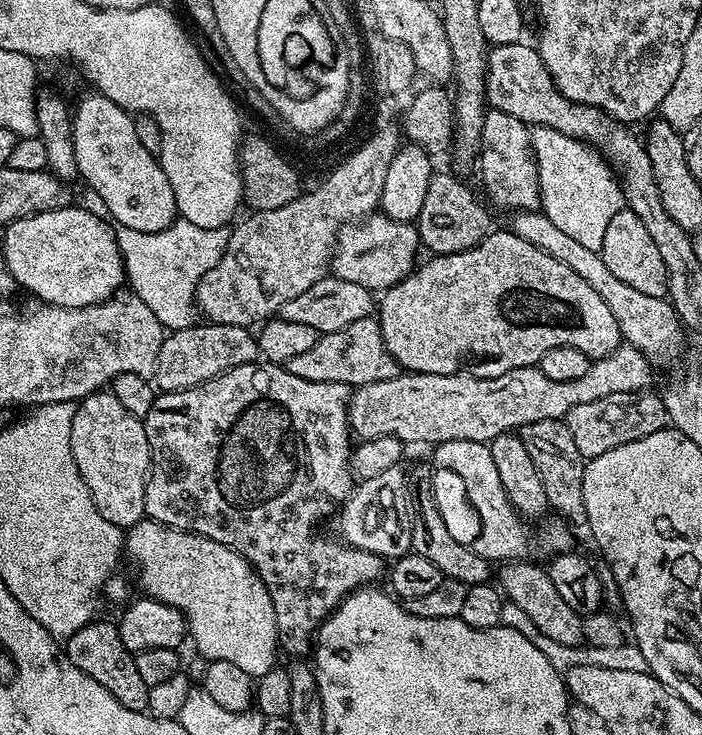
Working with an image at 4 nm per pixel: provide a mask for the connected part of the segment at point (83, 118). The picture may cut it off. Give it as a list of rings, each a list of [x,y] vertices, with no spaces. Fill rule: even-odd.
[[[96,95],[82,97],[72,108],[74,158],[78,161],[79,179],[102,197],[109,217],[119,227],[139,232],[166,230],[178,218],[170,178],[166,178],[159,159],[138,139],[133,113],[118,107],[109,96]]]

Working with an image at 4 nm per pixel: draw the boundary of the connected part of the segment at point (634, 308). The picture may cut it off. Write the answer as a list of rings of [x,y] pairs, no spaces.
[[[533,210],[530,212],[513,212],[510,219],[510,231],[518,234],[518,238],[526,238],[530,246],[538,246],[550,258],[558,258],[562,266],[570,266],[578,274],[578,278],[586,278],[598,294],[602,294],[602,302],[610,306],[610,311],[614,313],[614,319],[618,321],[618,330],[621,337],[627,343],[633,344],[643,356],[648,357],[653,362],[659,362],[663,356],[676,356],[680,352],[680,332],[682,325],[680,316],[672,308],[672,301],[659,296],[650,298],[650,294],[642,294],[639,290],[634,290],[634,286],[626,286],[626,282],[618,282],[618,277],[610,274],[606,270],[606,262],[602,262],[599,252],[586,250],[586,246],[574,242],[560,229],[546,218],[542,210]]]

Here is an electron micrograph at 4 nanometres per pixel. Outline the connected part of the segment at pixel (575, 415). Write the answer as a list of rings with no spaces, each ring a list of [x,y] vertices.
[[[645,390],[641,393],[610,394],[606,398],[594,398],[594,402],[586,402],[582,406],[574,406],[566,417],[570,435],[574,438],[574,446],[578,446],[578,454],[585,461],[598,458],[598,454],[606,454],[606,450],[614,450],[618,446],[626,446],[626,442],[634,442],[646,438],[650,434],[658,434],[669,427],[668,411],[664,405],[663,395],[655,391]]]

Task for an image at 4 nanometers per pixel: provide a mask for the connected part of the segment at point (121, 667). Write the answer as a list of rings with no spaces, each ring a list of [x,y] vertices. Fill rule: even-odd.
[[[100,618],[93,619],[91,624],[82,626],[82,630],[78,630],[66,641],[66,651],[70,662],[74,662],[74,666],[78,666],[82,674],[90,674],[90,678],[94,678],[98,686],[106,686],[106,690],[110,690],[110,694],[114,694],[114,698],[118,698],[118,702],[126,706],[126,710],[148,711],[149,688],[146,681],[138,675],[134,653],[122,646],[122,638],[115,623],[107,624]]]

